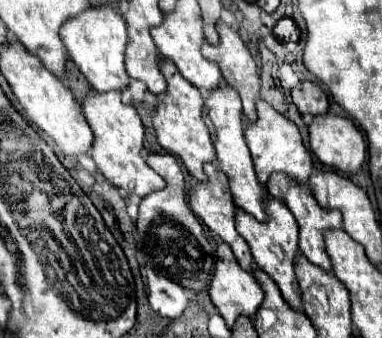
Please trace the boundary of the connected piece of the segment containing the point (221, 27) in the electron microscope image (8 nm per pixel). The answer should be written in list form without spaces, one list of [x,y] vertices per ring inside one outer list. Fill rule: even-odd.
[[[223,21],[217,23],[217,33],[219,33],[221,43],[219,43],[217,47],[213,47],[213,45],[209,45],[209,43],[203,43],[201,53],[203,53],[203,57],[205,57],[207,61],[211,61],[211,63],[215,63],[215,65],[219,67],[219,71],[223,73],[223,79],[227,81],[227,85],[233,87],[233,89],[239,93],[239,97],[241,97],[241,101],[243,101],[243,113],[245,113],[245,117],[247,117],[249,121],[257,121],[255,101],[259,99],[259,89],[261,89],[261,79],[259,79],[257,65],[255,65],[255,61],[253,61],[253,57],[251,57],[251,53],[249,53],[249,49],[247,49],[247,45],[243,43],[243,39],[241,39],[233,29],[229,29]]]

